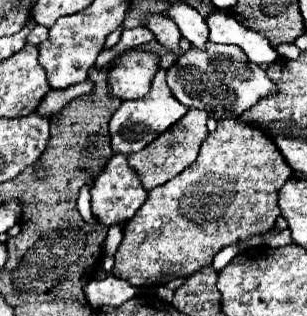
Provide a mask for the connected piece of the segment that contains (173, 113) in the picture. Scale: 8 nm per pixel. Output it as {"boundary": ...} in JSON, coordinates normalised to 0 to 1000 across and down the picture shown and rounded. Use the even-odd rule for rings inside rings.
{"boundary":[[[518,218],[505,231],[505,250],[492,256],[485,294],[466,313],[401,320],[394,339],[375,351],[375,364],[362,370],[355,415],[362,415],[362,453],[368,453],[368,478],[375,484],[420,491],[420,484],[459,478],[472,459],[485,459],[498,440],[511,440],[531,415],[544,415],[564,389],[577,389],[616,351],[616,339],[590,332],[564,307],[550,269],[537,256],[537,231],[544,231],[537,218]]]}

